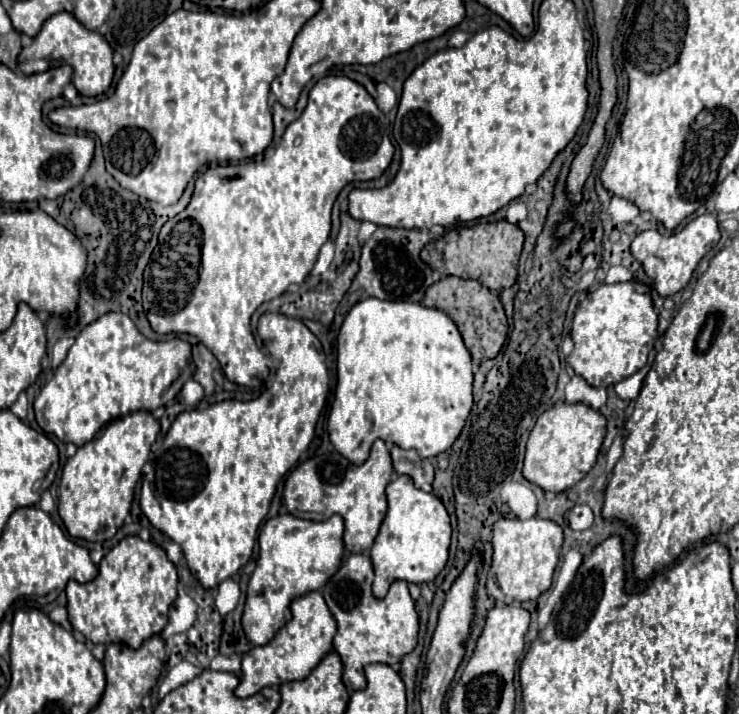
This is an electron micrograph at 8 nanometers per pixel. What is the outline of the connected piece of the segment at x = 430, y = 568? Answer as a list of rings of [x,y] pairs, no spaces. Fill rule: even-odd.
[[[397,476],[393,482],[389,482],[385,494],[389,510],[379,528],[375,544],[371,546],[371,560],[375,568],[373,594],[377,598],[383,598],[395,580],[415,584],[435,580],[435,576],[447,564],[451,544],[449,514],[437,496],[419,490],[407,476]]]

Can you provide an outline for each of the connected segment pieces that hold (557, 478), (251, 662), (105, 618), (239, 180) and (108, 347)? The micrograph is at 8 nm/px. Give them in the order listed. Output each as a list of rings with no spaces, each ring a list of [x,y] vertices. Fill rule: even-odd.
[[[559,404],[545,410],[527,440],[523,478],[545,492],[565,492],[593,468],[605,438],[605,418],[585,404]]]
[[[309,592],[291,602],[291,620],[275,634],[265,646],[255,646],[241,658],[241,682],[235,688],[235,696],[247,698],[257,694],[265,686],[279,686],[283,682],[299,680],[307,676],[307,670],[331,650],[331,638],[335,636],[335,618],[327,610],[327,604],[319,592]]]
[[[125,536],[117,546],[113,546],[99,562],[99,572],[91,582],[67,584],[67,610],[69,622],[93,644],[123,642],[131,648],[139,648],[147,638],[159,634],[167,624],[167,614],[171,602],[177,598],[177,570],[167,558],[165,550],[153,542],[143,542],[139,536]]]
[[[325,76],[317,80],[309,92],[307,108],[287,126],[271,156],[227,166],[209,166],[195,180],[195,190],[187,208],[163,225],[159,246],[154,249],[159,254],[152,254],[153,260],[143,274],[143,308],[151,328],[157,334],[185,332],[197,336],[215,354],[231,382],[241,386],[261,386],[269,376],[269,368],[251,334],[251,314],[263,302],[281,296],[289,284],[301,284],[307,278],[319,248],[329,238],[331,208],[341,188],[353,180],[379,178],[391,158],[393,144],[389,138],[389,118],[377,108],[369,92],[347,76]]]
[[[107,312],[87,324],[67,358],[59,364],[53,378],[41,388],[33,402],[37,424],[47,434],[55,434],[63,442],[83,446],[107,422],[137,410],[153,412],[163,404],[163,392],[191,366],[191,344],[173,338],[153,342],[139,334],[137,326],[123,312]]]

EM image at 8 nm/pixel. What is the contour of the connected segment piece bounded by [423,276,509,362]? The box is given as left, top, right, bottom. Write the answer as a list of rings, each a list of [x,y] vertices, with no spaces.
[[[445,276],[427,288],[427,292],[423,296],[423,304],[429,308],[443,310],[457,324],[457,328],[463,336],[463,342],[465,342],[467,350],[471,352],[473,362],[495,358],[499,354],[499,350],[503,348],[509,324],[507,324],[503,306],[499,302],[499,296],[495,296],[483,284],[479,284],[475,280],[463,280],[457,276]]]

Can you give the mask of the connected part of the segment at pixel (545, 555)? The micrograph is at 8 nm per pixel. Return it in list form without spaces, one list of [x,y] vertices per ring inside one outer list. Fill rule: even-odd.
[[[533,516],[529,520],[499,518],[493,526],[493,562],[487,576],[487,594],[497,604],[507,604],[507,596],[517,602],[535,600],[549,590],[563,546],[563,530],[551,520]]]

